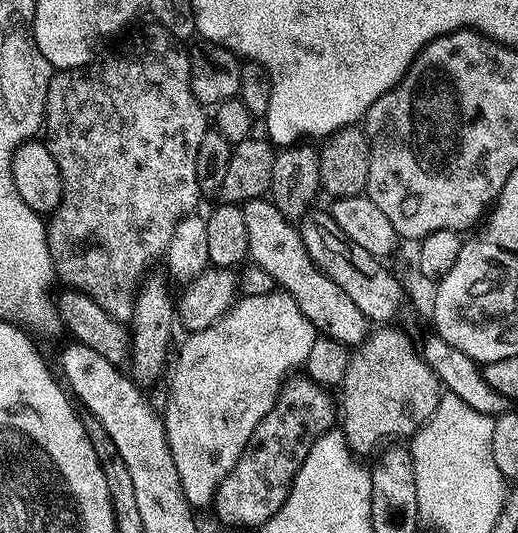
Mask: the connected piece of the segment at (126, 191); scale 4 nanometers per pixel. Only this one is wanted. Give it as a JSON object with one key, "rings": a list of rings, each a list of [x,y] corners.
{"rings":[[[153,29],[142,39],[139,51],[130,51],[127,55],[114,55],[111,59],[99,58],[85,67],[73,67],[70,71],[58,71],[48,85],[46,98],[46,118],[44,120],[44,142],[46,148],[56,157],[56,169],[60,169],[62,178],[62,196],[60,205],[50,212],[46,223],[46,240],[52,257],[54,274],[63,288],[78,291],[86,295],[100,307],[108,317],[119,321],[134,318],[134,296],[147,274],[150,262],[161,256],[172,241],[172,233],[178,222],[195,210],[198,203],[198,183],[200,177],[196,173],[196,149],[200,149],[200,141],[208,129],[208,115],[203,104],[196,101],[190,85],[190,57],[187,48],[167,31]]]}

